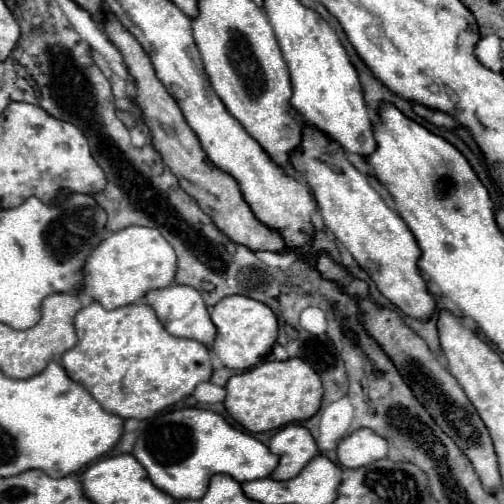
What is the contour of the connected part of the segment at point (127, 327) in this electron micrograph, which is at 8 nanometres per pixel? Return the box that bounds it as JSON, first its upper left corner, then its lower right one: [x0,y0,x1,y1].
[62,301,210,419]

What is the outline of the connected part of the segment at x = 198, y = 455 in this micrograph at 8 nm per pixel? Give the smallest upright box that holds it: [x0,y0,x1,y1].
[132,409,276,499]

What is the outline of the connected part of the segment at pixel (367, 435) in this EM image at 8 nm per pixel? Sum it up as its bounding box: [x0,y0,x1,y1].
[336,429,388,467]

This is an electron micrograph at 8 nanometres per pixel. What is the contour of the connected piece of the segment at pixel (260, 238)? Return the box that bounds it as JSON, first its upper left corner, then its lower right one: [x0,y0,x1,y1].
[104,13,286,253]

